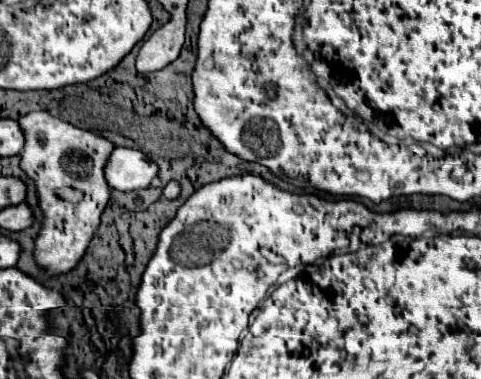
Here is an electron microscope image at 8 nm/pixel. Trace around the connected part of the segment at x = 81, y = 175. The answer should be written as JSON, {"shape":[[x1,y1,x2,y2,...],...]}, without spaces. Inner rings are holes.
{"shape":[[48,110,22,116,20,126,24,126,26,134,20,166,30,178,34,178,40,208,46,214,42,232,36,238,34,256,38,264,48,270,48,274,62,274,78,266,96,230,100,228,100,216,112,198,112,188,106,184,104,168,116,146,104,136,98,136,90,130,82,130,62,118,52,116],[66,186,82,190,84,196,78,204,60,198,58,190]]}

